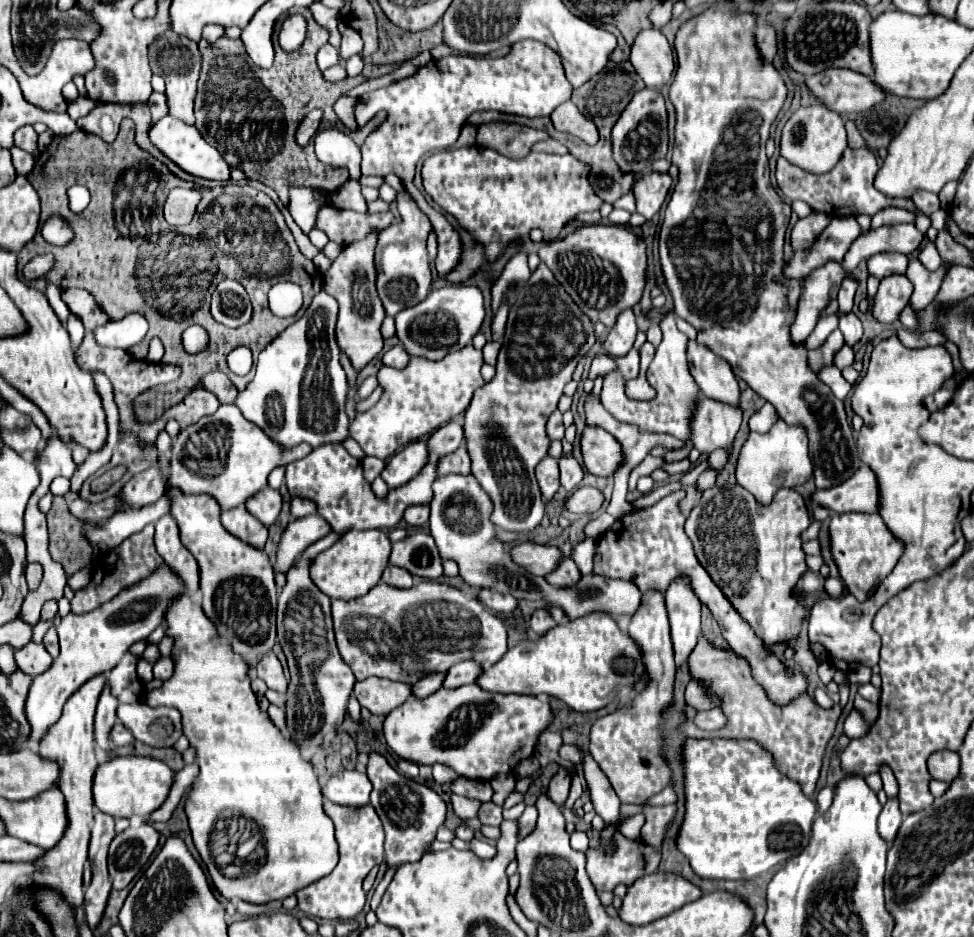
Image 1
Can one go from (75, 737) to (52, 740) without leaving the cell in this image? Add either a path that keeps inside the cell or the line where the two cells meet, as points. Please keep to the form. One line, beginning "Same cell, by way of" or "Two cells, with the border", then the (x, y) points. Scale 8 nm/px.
Same cell, by way of (55, 746)

